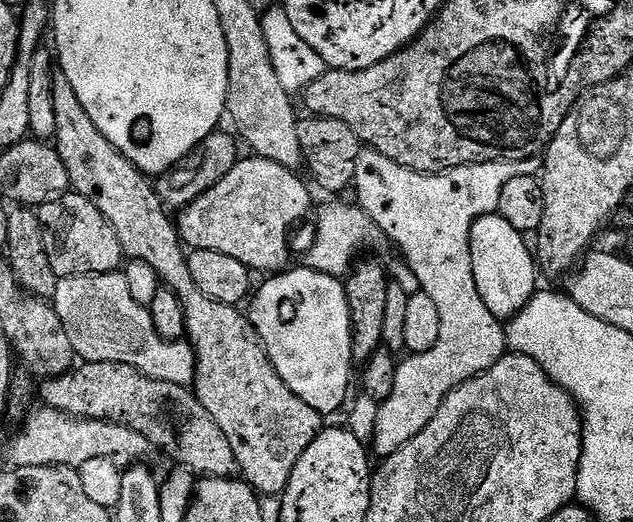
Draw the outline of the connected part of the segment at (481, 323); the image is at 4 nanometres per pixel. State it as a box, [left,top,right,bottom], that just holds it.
[352,148,540,460]

